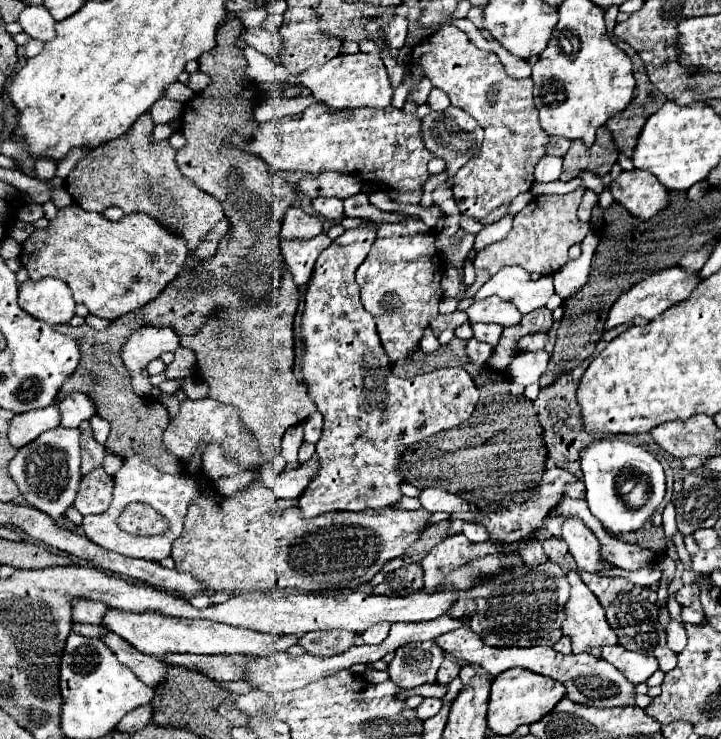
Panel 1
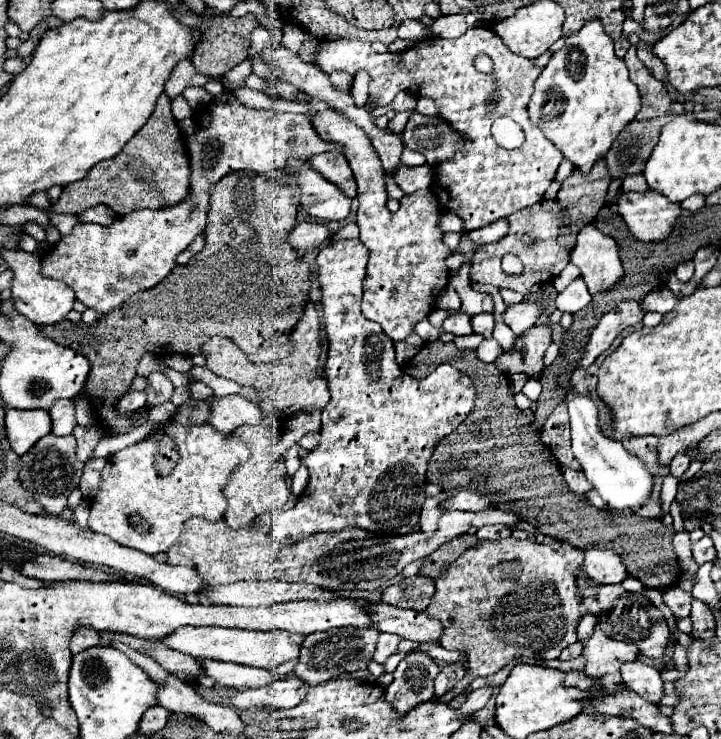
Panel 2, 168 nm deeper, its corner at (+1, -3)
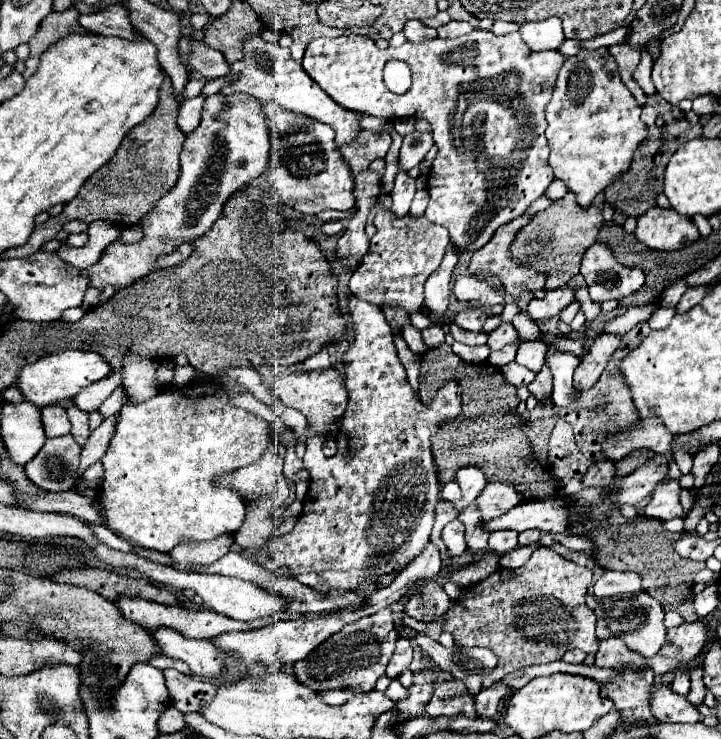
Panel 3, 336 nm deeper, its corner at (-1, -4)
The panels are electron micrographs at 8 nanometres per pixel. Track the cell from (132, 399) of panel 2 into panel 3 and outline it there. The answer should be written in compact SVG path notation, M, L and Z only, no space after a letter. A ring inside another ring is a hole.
M108 416L88 438L88 444L82 448L82 454L80 454L80 468L78 468L78 474L82 476L84 470L98 462L104 454L106 454L106 448L114 436L114 428L118 424L118 416Z

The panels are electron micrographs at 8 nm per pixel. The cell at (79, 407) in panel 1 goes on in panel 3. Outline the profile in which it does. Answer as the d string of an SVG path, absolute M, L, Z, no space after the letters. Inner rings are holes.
M44 406L42 408L42 424L48 438L70 434L70 420L62 406Z

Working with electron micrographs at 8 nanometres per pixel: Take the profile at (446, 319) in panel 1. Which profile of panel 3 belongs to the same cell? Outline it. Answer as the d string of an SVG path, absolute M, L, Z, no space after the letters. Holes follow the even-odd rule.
M450 324L450 334L454 336L454 340L464 342L464 344L486 344L486 332L466 332L462 330L458 324Z

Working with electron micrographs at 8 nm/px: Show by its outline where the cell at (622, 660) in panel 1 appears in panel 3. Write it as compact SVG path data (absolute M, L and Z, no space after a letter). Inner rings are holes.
M656 686L650 688L650 710L654 712L654 718L660 722L698 722L696 708L680 694L670 690L668 686Z

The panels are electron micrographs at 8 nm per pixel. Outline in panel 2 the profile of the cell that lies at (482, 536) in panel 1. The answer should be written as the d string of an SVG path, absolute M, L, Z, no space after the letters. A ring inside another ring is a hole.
M486 525L486 527L480 527L476 537L480 541L498 541L498 539L506 539L512 535L512 529L504 527L504 525Z

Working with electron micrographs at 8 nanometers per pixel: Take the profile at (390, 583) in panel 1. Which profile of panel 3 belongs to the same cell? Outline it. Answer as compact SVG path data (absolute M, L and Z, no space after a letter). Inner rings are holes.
M422 580L404 602L404 614L420 622L432 622L446 614L450 602L452 600L436 580Z

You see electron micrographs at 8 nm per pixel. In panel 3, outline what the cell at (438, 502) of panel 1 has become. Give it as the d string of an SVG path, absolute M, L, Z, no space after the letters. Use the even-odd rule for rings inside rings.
M486 484L480 496L476 498L482 520L502 516L506 510L518 506L520 502L522 498L512 484Z

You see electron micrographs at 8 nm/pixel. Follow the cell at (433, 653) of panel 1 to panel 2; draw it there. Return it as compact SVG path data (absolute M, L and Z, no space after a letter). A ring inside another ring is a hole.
M412 653L400 661L394 681L386 687L386 699L398 716L434 699L434 679L438 665L424 653Z

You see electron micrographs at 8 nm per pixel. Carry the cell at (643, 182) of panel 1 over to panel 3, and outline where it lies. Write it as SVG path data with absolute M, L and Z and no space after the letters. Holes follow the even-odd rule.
M654 206L650 212L638 216L634 234L648 248L666 252L680 250L700 236L692 218L660 206Z

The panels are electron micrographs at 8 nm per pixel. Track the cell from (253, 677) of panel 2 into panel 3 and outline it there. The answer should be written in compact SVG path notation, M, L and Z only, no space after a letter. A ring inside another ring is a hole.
M160 628L152 636L162 646L166 656L184 660L196 676L204 680L216 680L224 676L226 660L208 640L190 640L170 628Z

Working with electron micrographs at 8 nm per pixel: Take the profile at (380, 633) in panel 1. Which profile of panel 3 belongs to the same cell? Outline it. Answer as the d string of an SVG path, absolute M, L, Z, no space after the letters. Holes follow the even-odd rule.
M398 638L398 644L396 644L396 650L388 662L388 668L386 668L386 676L388 678L396 678L404 668L410 666L410 660L412 660L412 644L408 638Z

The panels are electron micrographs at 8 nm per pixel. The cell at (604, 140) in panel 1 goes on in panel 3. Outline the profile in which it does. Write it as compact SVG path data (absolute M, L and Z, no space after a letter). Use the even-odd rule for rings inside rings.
M568 192L560 200L552 202L546 210L538 212L538 216L534 216L532 222L516 234L516 238L510 246L512 258L522 264L528 264L532 268L538 268L540 272L546 272L548 290L566 286L566 282L574 274L578 274L582 254L596 242L596 234L604 222L602 204L604 204L604 192L600 192L594 198L594 204L590 204L590 208L578 208L574 194Z

